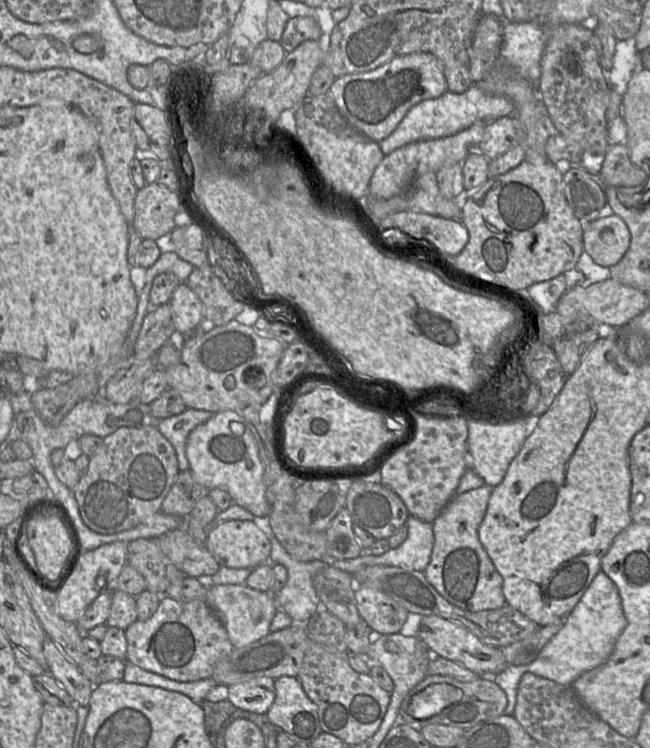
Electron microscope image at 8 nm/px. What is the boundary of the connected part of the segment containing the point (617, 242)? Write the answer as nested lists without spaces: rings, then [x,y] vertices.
[[[606,211],[585,224],[583,251],[599,266],[610,268],[617,264],[629,245],[629,229],[616,214]]]

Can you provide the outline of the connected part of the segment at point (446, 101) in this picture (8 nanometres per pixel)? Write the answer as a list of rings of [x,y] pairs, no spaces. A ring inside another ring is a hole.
[[[472,84],[464,93],[447,91],[438,98],[417,103],[410,108],[396,129],[378,144],[383,154],[388,155],[406,144],[452,136],[476,122],[489,123],[513,113],[514,104],[510,99],[487,94],[477,84]]]

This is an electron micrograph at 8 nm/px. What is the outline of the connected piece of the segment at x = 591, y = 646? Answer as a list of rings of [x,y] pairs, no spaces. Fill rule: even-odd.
[[[600,570],[573,610],[565,617],[561,629],[546,643],[538,657],[527,665],[508,665],[491,679],[507,696],[505,715],[514,715],[521,677],[530,672],[562,686],[571,686],[583,673],[603,664],[626,626],[621,598],[614,582]]]

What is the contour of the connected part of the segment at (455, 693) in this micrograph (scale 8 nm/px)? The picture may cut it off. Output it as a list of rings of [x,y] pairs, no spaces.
[[[431,684],[411,697],[407,713],[416,720],[424,720],[458,702],[462,695],[462,690],[453,685]]]

